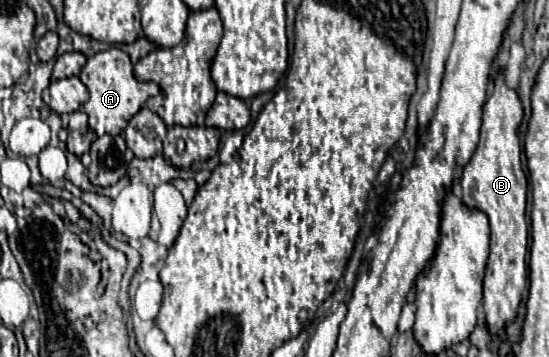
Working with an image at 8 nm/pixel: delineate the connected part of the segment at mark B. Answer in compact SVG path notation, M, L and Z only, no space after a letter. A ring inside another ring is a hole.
M499 73L495 87L483 105L481 139L469 163L463 167L461 187L463 203L477 207L489 215L491 225L491 253L487 261L487 273L483 283L485 321L493 333L499 333L503 325L515 319L521 293L527 281L527 177L521 167L521 139L519 127L523 121L523 105L515 89L505 83L505 75Z

